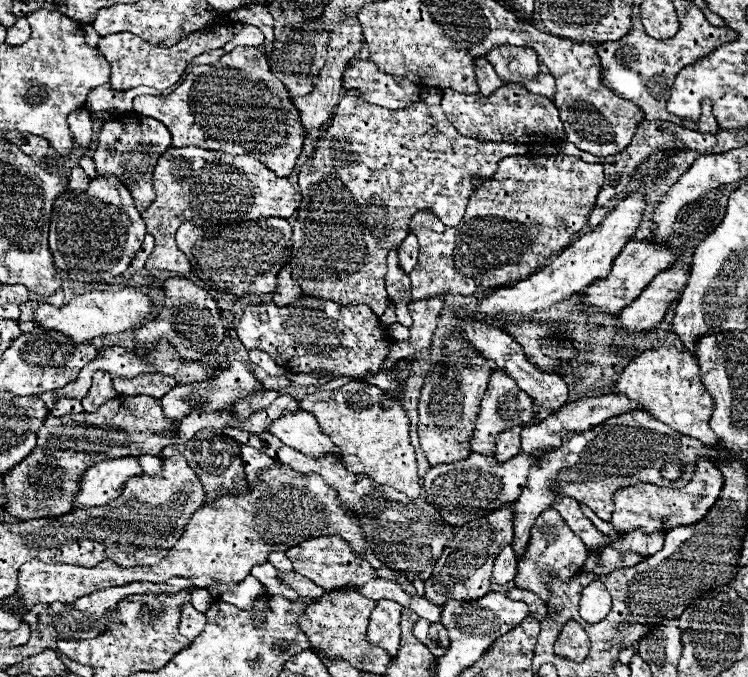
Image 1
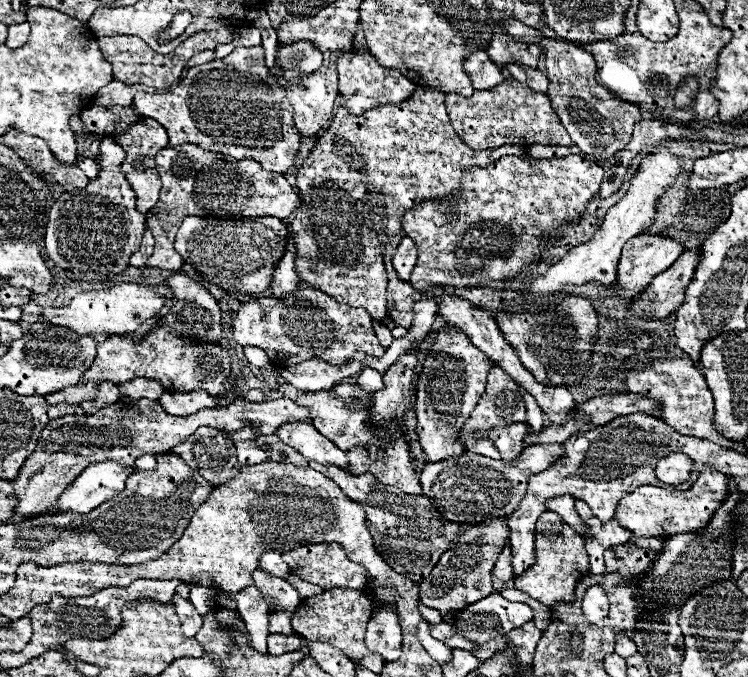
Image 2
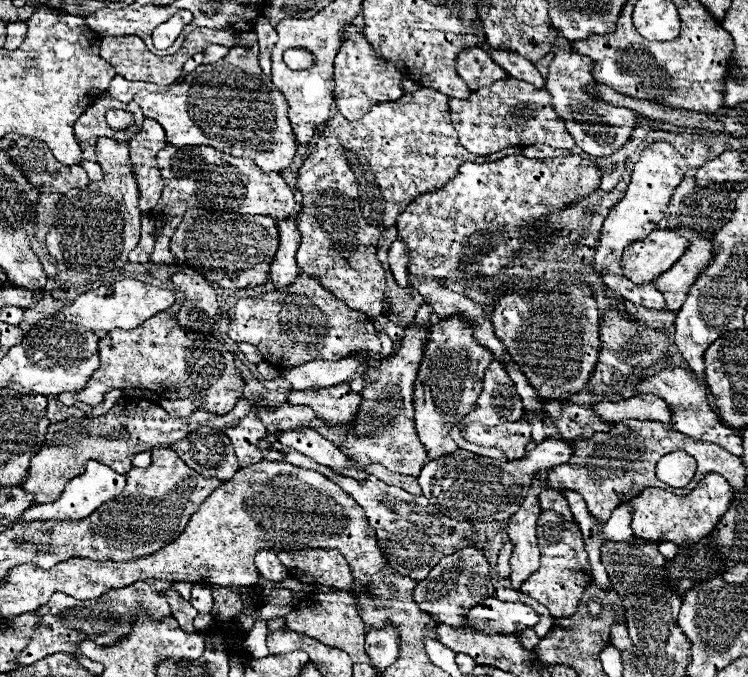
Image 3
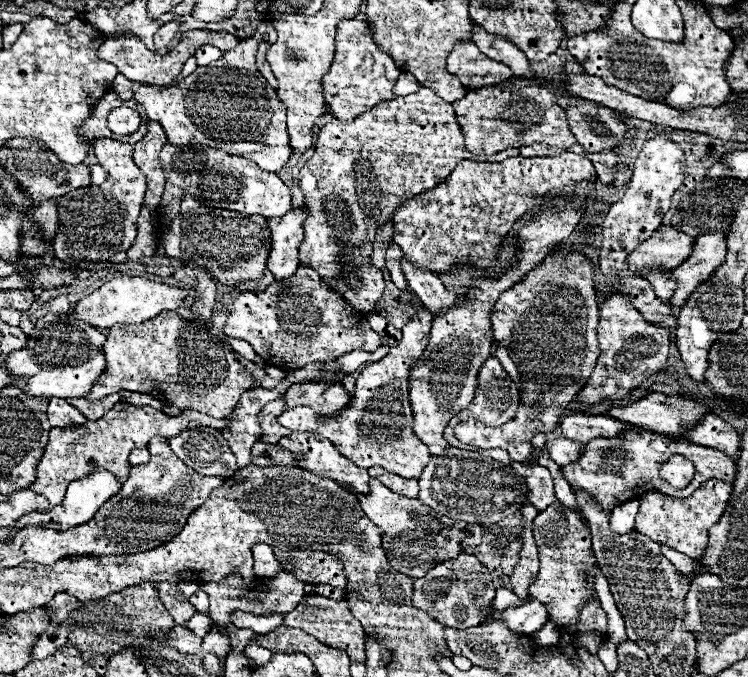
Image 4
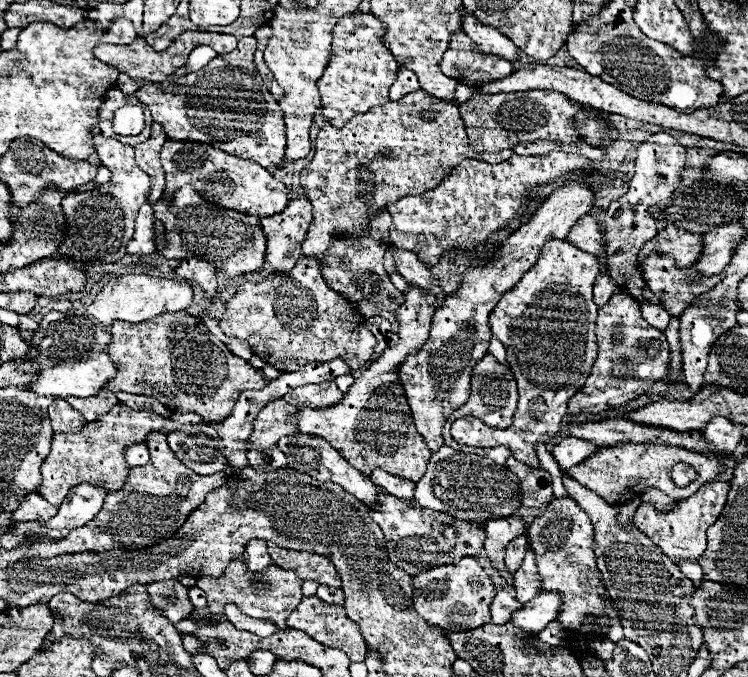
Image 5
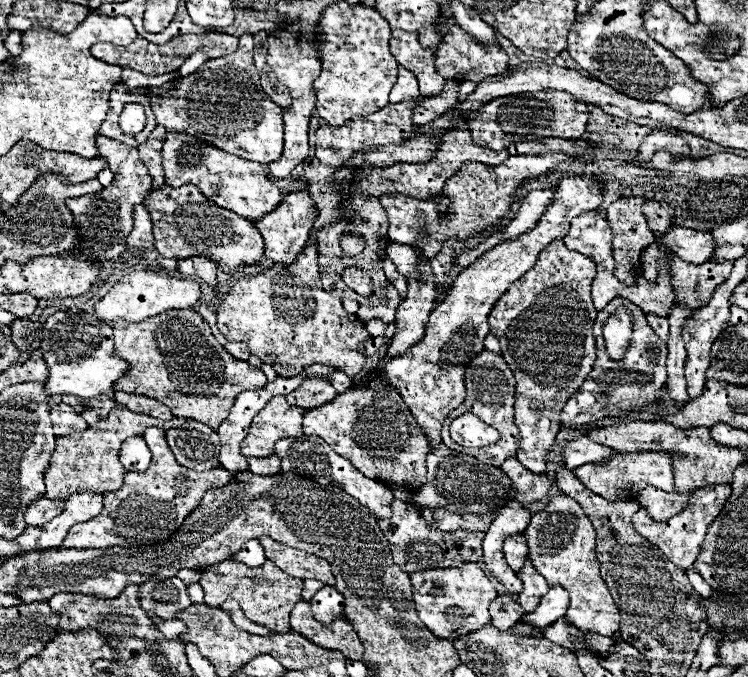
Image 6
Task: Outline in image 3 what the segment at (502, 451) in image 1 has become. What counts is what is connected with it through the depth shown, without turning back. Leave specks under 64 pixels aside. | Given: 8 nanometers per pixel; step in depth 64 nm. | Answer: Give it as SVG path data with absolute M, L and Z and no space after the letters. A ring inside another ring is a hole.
M524 410L522 420L518 422L506 422L498 426L484 426L480 422L468 422L462 428L462 438L478 444L478 446L492 446L498 450L504 450L510 460L524 458L526 446L530 442L530 412Z

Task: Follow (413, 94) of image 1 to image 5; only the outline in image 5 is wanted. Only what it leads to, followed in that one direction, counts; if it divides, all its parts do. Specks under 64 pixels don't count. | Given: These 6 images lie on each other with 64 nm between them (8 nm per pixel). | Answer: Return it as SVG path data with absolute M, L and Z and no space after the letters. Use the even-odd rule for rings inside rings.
M352 12L350 16L342 16L334 28L332 28L332 56L328 60L328 66L322 74L322 78L316 82L320 88L320 98L322 98L322 114L330 120L332 126L342 126L346 124L354 114L364 114L370 108L378 106L378 104L386 104L388 98L388 90L396 80L396 72L398 72L398 62L394 60L394 56L390 54L390 50L384 46L382 38L386 34L386 24L382 20L378 20L374 14L370 12Z

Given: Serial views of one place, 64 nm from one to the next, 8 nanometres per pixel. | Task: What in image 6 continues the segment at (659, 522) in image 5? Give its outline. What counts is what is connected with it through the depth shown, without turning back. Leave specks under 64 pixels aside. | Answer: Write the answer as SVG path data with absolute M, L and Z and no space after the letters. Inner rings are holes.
M716 484L716 486L704 486L704 488L698 488L692 496L690 496L690 504L686 510L682 510L680 514L672 516L668 522L660 524L660 522L654 522L646 516L646 512L640 508L634 516L632 516L632 526L634 530L644 536L646 540L650 540L652 544L656 544L666 556L670 562L674 562L678 568L690 568L700 552L700 544L704 540L704 534L706 534L706 528L714 522L714 518L722 512L728 496L730 496L732 488L730 484Z

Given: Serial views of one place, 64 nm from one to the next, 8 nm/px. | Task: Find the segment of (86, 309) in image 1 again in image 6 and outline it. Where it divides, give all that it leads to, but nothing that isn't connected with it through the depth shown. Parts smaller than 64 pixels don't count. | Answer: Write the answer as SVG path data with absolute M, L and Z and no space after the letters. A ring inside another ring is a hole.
M132 272L132 274L126 274L120 282L116 282L112 286L112 290L98 302L96 310L98 310L98 316L100 320L104 322L110 322L114 318L124 318L124 320L130 320L130 322L142 322L144 318L148 316L156 316L164 310L170 310L170 308L188 308L188 306L194 306L198 302L202 294L202 288L200 284L192 282L192 280L182 280L182 278L174 278L166 272Z

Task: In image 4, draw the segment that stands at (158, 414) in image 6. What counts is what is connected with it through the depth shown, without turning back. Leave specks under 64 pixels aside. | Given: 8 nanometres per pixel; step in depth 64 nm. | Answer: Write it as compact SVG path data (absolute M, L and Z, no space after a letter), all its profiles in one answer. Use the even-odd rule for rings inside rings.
M120 392L120 400L126 400L128 404L134 404L134 406L152 406L152 408L158 408L160 412L164 408L160 400L146 394L136 394L136 392Z

